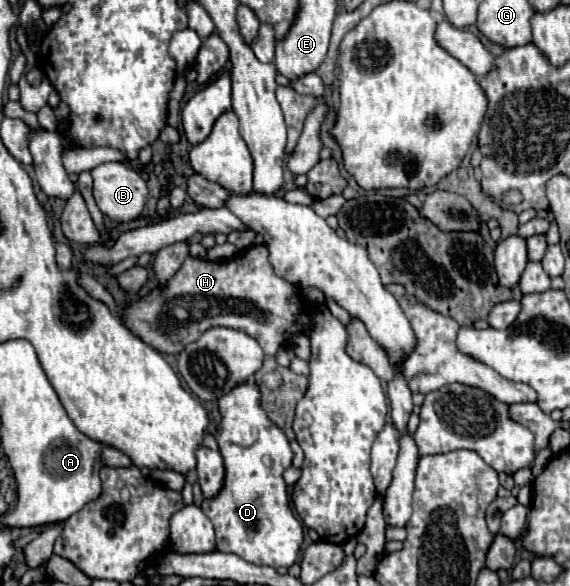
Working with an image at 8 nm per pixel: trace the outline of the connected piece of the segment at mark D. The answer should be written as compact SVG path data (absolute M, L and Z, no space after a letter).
M241 382L219 398L221 432L219 452L225 460L225 484L219 496L203 500L201 510L213 522L219 552L233 552L257 566L289 568L299 558L303 530L293 516L287 498L283 470L291 466L293 450L285 432L273 424L261 406L261 390L255 382Z

